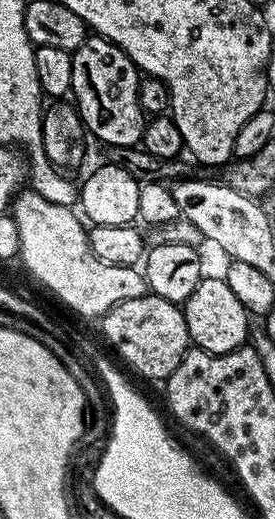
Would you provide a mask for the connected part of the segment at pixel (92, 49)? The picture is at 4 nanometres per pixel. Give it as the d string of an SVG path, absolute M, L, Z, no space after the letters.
M85 36L72 53L71 96L85 130L105 146L130 148L143 142L146 114L140 107L141 80L142 74L135 63L104 37Z

